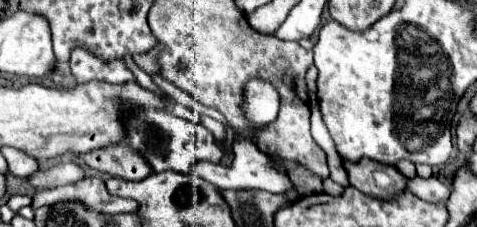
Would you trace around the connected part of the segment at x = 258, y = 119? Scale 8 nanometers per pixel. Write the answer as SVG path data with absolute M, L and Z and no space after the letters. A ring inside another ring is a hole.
M251 80L245 90L243 112L247 120L251 120L255 126L265 126L267 122L273 122L279 112L277 90L267 82Z

